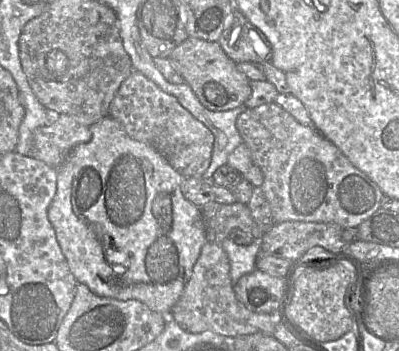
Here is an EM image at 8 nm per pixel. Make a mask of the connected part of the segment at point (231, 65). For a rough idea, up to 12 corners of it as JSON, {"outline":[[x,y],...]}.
{"outline":[[188,37],[168,59],[211,111],[242,106],[250,79],[218,41]]}

